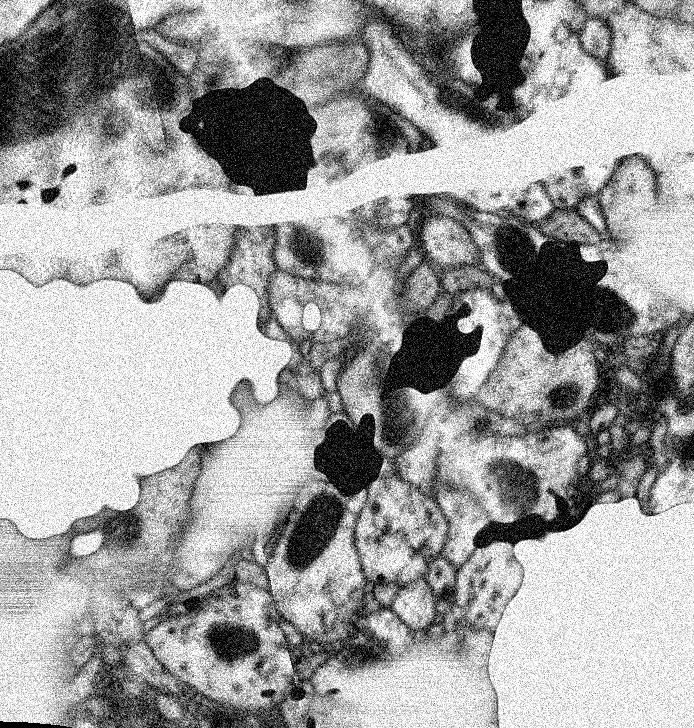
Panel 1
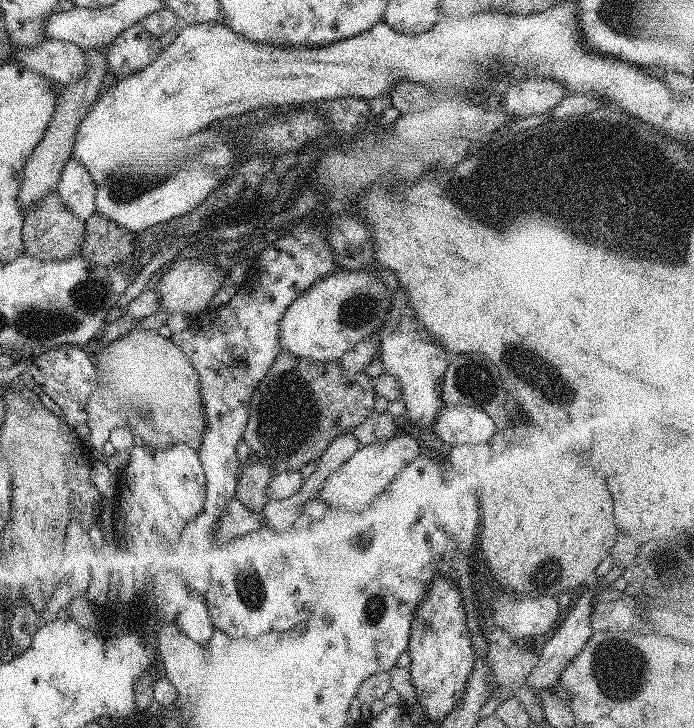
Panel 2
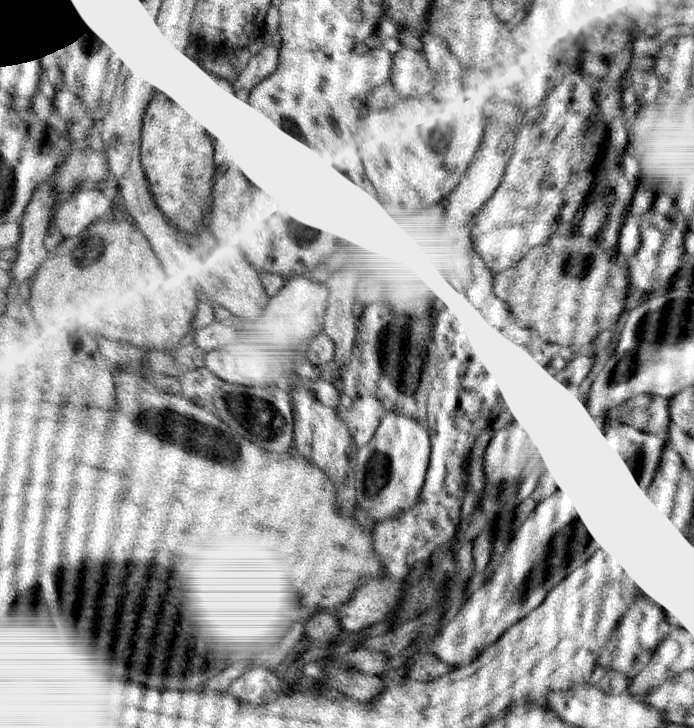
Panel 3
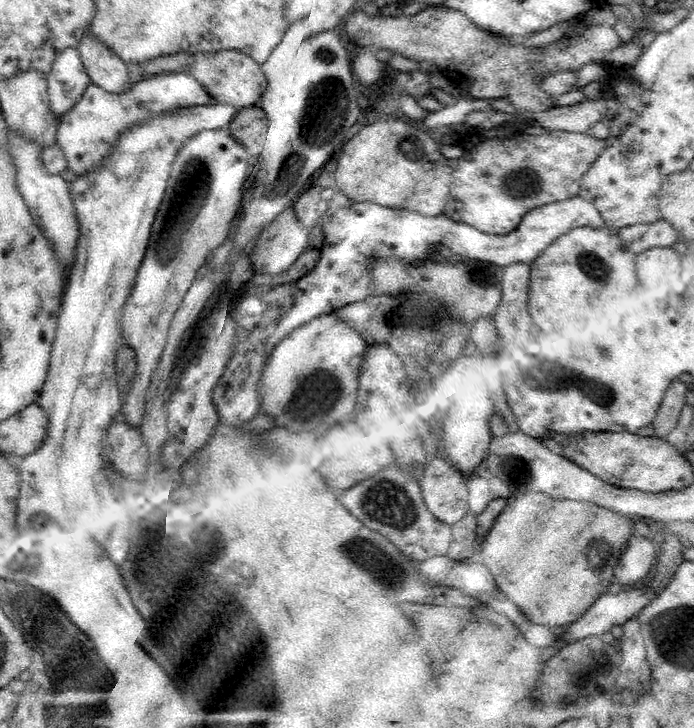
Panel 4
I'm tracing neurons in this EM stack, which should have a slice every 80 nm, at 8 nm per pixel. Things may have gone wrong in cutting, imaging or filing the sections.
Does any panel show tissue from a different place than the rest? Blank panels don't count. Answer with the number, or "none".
none

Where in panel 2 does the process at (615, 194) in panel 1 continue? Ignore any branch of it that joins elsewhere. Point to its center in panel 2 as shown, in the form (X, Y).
(50, 233)

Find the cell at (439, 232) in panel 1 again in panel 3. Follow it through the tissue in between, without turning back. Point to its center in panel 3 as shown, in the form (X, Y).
(509, 449)

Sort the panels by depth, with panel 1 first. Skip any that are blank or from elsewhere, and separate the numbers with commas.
1, 4, 3, 2

